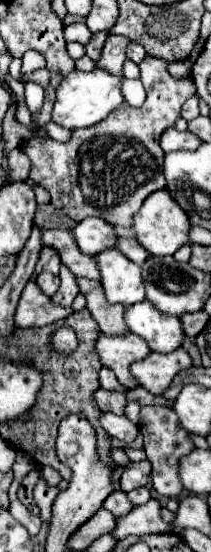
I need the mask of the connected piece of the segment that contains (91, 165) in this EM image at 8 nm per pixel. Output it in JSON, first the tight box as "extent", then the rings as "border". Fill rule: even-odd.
{"extent":[21,57,195,227],"border":[[[145,57],[139,63],[140,80],[147,90],[147,99],[141,107],[121,105],[115,109],[105,121],[89,127],[89,129],[73,129],[71,139],[61,143],[51,137],[31,137],[21,141],[21,149],[31,159],[31,173],[29,179],[43,185],[51,195],[51,205],[65,211],[73,221],[83,221],[85,217],[101,217],[107,223],[131,227],[133,215],[139,211],[141,203],[147,195],[157,189],[165,187],[163,177],[163,151],[159,147],[159,137],[165,129],[173,127],[173,123],[181,117],[181,105],[187,97],[195,95],[195,85],[191,77],[173,77],[169,73],[169,63],[161,61],[159,57]]]}

